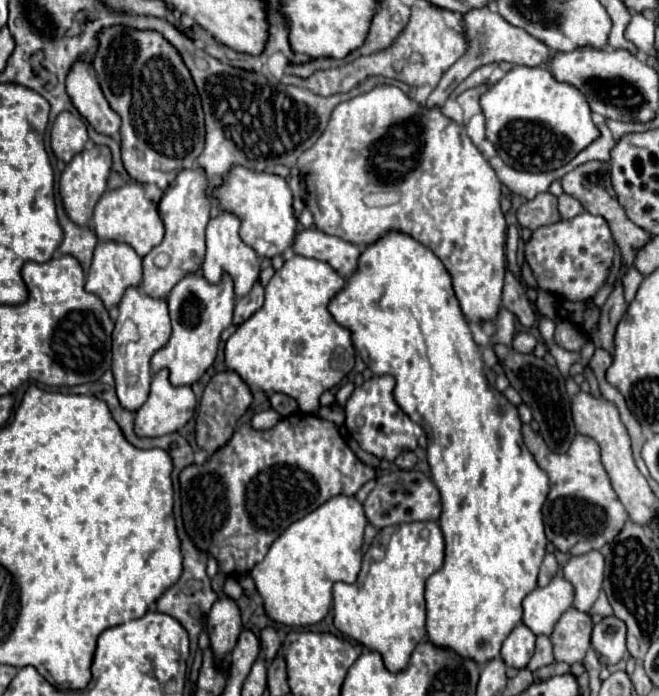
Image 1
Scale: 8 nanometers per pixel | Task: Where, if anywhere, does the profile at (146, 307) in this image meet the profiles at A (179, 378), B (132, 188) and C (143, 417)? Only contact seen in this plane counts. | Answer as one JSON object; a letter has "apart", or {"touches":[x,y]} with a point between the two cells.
{"A":{"touches":[168,338]},"B":"apart","C":{"touches":[147,396]}}

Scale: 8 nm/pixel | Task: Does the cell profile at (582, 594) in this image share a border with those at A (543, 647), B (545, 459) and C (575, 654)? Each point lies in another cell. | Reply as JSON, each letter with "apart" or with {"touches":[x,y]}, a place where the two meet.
{"A":"apart","B":{"touches":[583,553]},"C":{"touches":[578,610]}}

